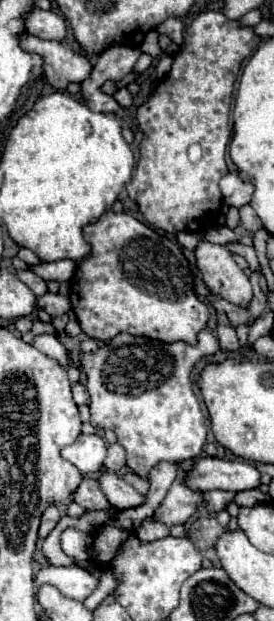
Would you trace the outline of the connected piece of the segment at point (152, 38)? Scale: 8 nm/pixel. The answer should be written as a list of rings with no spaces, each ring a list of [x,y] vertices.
[[[150,31],[142,43],[142,51],[156,57],[156,55],[162,55],[162,49],[158,47],[158,33],[156,31]]]

